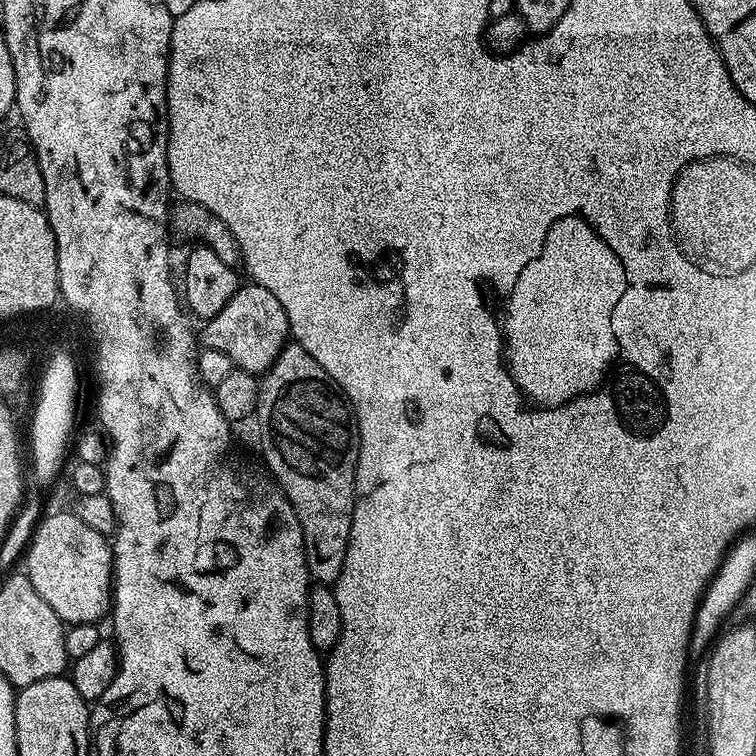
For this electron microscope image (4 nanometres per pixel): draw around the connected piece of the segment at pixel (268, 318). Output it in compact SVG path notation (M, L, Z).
M251 282L245 284L245 288L244 285L237 287L218 314L203 321L204 329L199 329L198 340L204 348L222 350L222 354L229 355L235 367L263 374L280 357L285 344L289 343L288 319L286 310L282 310L282 302L278 302L266 286Z

